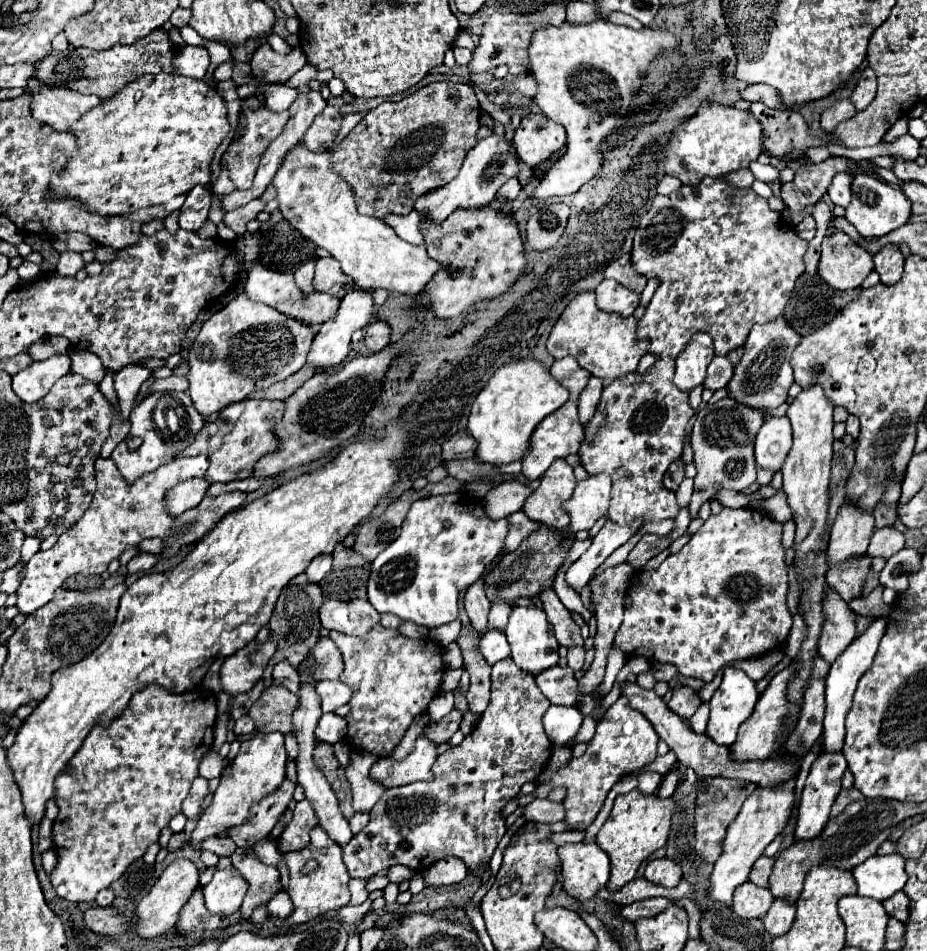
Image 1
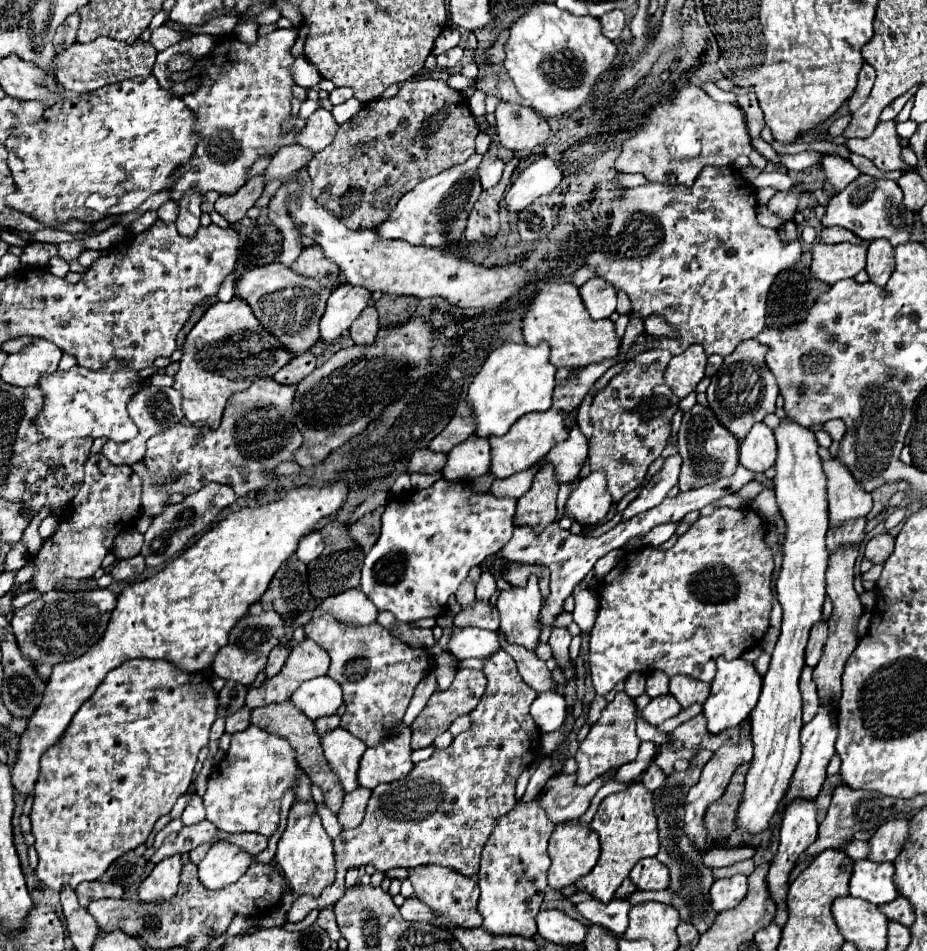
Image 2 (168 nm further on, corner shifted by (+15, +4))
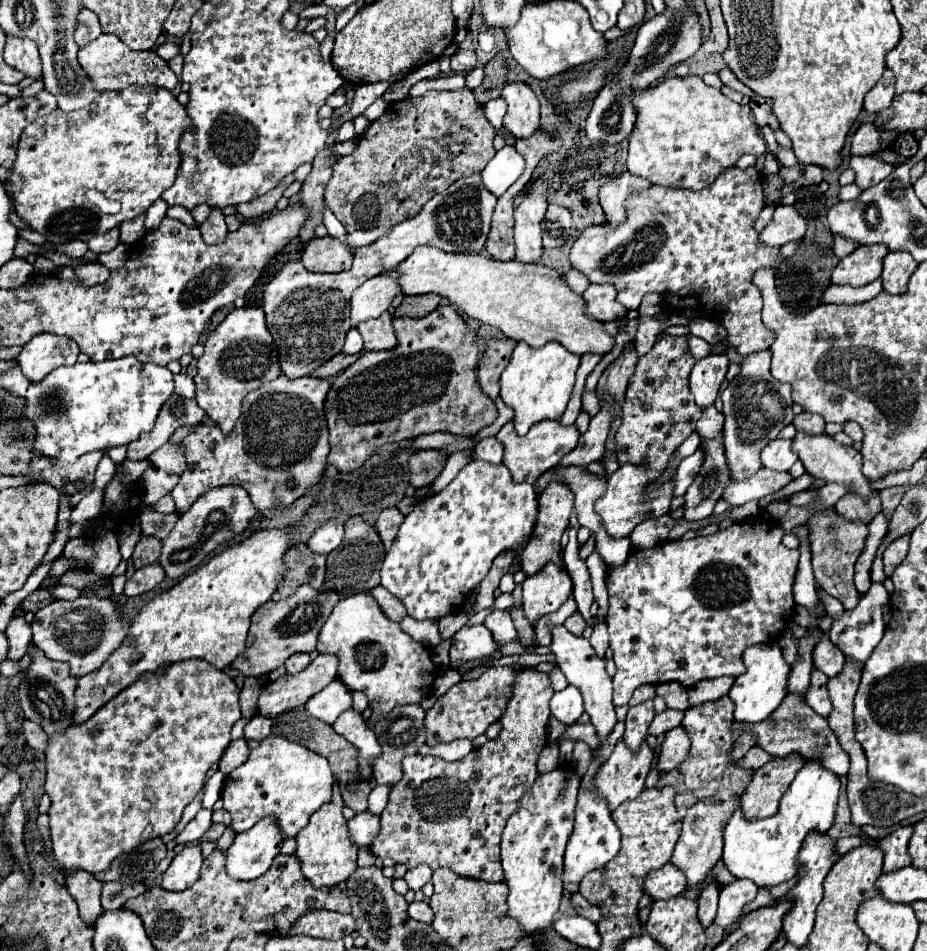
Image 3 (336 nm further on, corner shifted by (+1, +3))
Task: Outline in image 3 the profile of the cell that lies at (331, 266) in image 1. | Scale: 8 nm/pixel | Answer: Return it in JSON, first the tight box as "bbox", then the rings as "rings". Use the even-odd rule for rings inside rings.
{"bbox":[300,237,352,273],"rings":[[[312,237],[300,261],[314,273],[340,273],[352,267],[352,253],[332,237]]]}

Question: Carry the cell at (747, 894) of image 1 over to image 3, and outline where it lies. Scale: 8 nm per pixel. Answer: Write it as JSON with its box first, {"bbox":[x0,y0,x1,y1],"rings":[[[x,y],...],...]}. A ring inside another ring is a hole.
{"bbox":[716,879,756,927],"rings":[[[736,879],[730,885],[724,885],[720,891],[718,901],[718,913],[716,913],[716,925],[724,927],[738,919],[738,913],[742,913],[742,907],[750,903],[756,897],[756,883],[750,879]]]}

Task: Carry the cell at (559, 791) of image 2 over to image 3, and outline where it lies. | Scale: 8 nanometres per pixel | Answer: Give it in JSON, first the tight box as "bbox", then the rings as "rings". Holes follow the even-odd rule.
{"bbox":[592,739,654,811],"rings":[[[622,739],[618,741],[610,759],[592,779],[592,791],[606,799],[608,809],[614,811],[626,799],[636,799],[644,791],[646,775],[652,767],[654,751],[646,743],[638,753],[630,753]]]}

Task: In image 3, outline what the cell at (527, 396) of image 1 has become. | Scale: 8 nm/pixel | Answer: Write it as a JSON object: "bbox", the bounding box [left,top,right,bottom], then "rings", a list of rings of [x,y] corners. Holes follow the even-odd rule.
{"bbox":[500,341,580,435],"rings":[[[556,341],[534,349],[526,343],[518,343],[506,369],[500,377],[500,397],[514,409],[514,429],[518,435],[526,435],[528,429],[544,419],[560,419],[574,387],[574,375],[580,365],[580,357],[570,353]]]}

